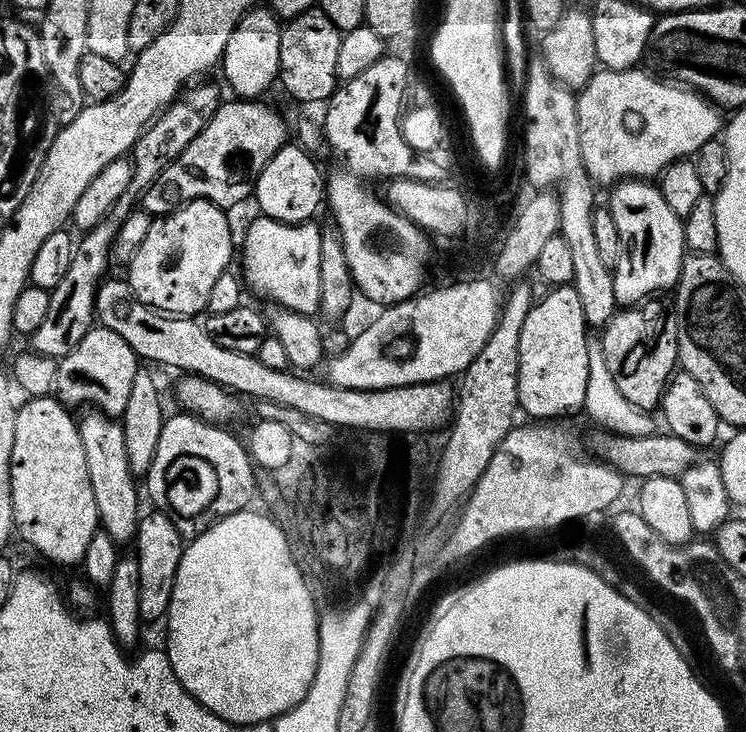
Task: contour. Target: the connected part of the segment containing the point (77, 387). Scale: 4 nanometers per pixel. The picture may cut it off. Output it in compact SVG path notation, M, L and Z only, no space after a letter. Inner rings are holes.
M99 326L92 327L70 350L70 354L59 357L56 365L54 392L61 404L69 410L77 410L83 404L89 409L113 418L123 417L126 402L130 398L130 386L138 367L138 357L134 350L114 330Z

